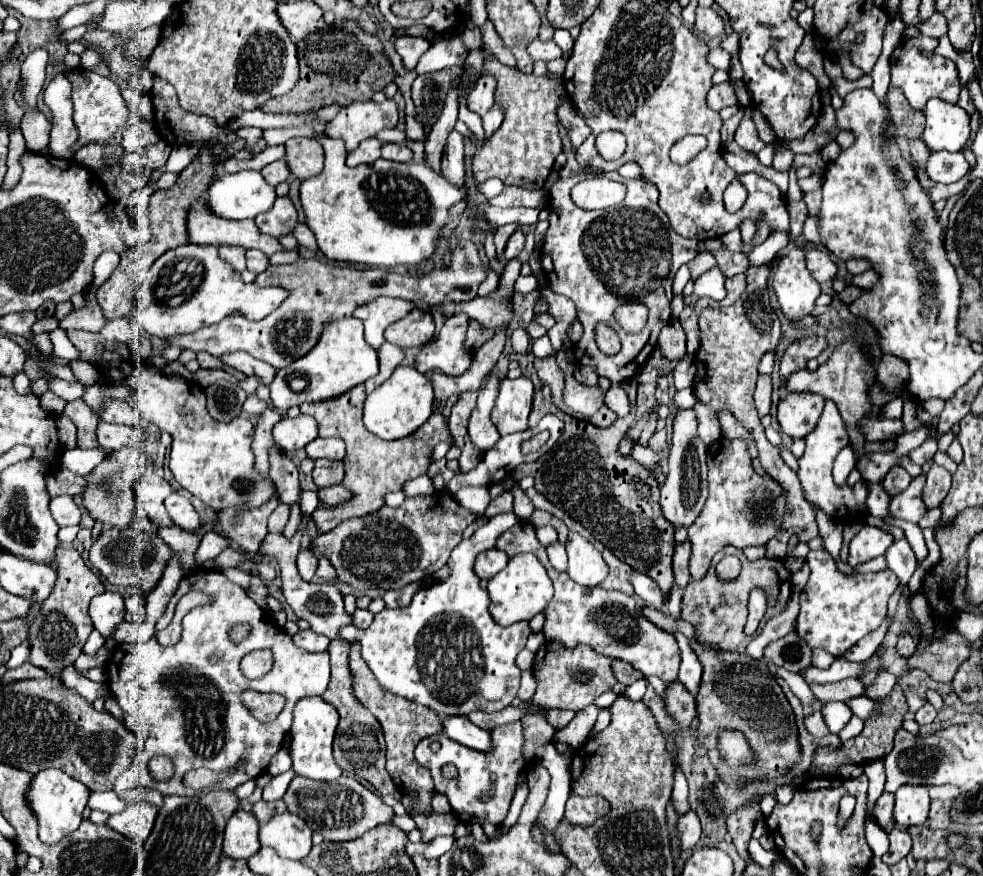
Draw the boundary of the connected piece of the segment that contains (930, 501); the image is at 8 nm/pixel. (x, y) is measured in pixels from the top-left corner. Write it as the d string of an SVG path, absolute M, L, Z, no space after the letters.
M936 465L926 473L924 503L928 509L934 509L944 501L948 489L950 489L950 479L952 479L952 475L948 471L944 471L942 467L936 467Z

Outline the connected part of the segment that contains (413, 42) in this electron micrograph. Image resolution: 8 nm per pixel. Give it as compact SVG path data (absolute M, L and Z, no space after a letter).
M400 37L396 41L396 51L402 55L406 69L414 69L418 59L432 47L432 43L424 37Z

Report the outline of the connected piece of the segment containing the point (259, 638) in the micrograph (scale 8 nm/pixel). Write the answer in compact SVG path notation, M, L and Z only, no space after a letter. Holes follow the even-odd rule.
M196 569L196 571L192 571L190 575L186 575L180 581L176 593L172 595L172 599L168 601L166 609L164 609L164 615L156 623L156 633L166 629L172 623L176 603L182 597L182 583L194 583L190 589L210 595L212 603L196 607L196 609L192 609L190 613L184 615L184 619L182 619L182 639L174 647L162 647L158 643L156 635L152 635L142 645L140 643L120 644L114 650L109 664L106 663L108 687L110 687L112 695L116 695L120 707L124 709L124 725L132 733L144 735L144 739L146 739L146 743L144 743L144 763L132 767L134 777L138 775L138 783L142 787L158 789L162 795L192 795L192 791L182 785L182 777L190 769L208 767L208 769L214 769L214 771L224 771L224 769L230 769L230 767L240 765L242 761L246 761L244 765L240 765L238 773L230 775L230 781L220 783L220 789L232 791L240 783L244 783L248 779L256 779L260 773L266 771L270 759L282 747L284 735L290 731L294 703L300 697L306 697L306 695L322 695L322 691L328 687L330 657L328 657L328 653L308 653L304 649L298 649L284 631L274 627L274 621L262 613L262 609L244 593L242 587L228 581L224 573L208 571L208 569ZM238 621L246 621L246 623L252 625L252 633L250 633L248 641L242 641L238 645L232 643L232 641L224 641L228 627L232 623L238 623ZM254 649L270 649L272 655L274 655L274 667L264 677L250 681L240 673L238 665L240 665L242 657L246 653L254 651ZM244 689L256 689L256 691L262 691L262 693L280 693L286 699L286 705L284 705L282 713L278 715L278 719L274 719L270 723L260 723L258 719L254 719L250 715L250 711L240 701L240 693ZM150 753L152 753L152 757L154 755L164 755L164 757L172 759L172 763L174 763L174 777L172 779L162 783L162 781L156 781L156 779L150 777L150 771L148 771Z

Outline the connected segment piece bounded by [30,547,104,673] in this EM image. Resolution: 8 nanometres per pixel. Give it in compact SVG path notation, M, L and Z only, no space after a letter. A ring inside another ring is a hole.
M60 547L56 553L56 563L58 563L56 587L50 593L50 597L42 603L42 611L36 617L34 625L30 627L30 643L32 643L30 663L36 663L36 667L44 667L50 673L60 673L66 665L74 663L76 657L80 655L80 651L92 631L88 603L92 601L94 595L104 591L102 579L86 567L86 563L82 561L82 557L76 549ZM64 619L66 619L68 627L64 627Z

